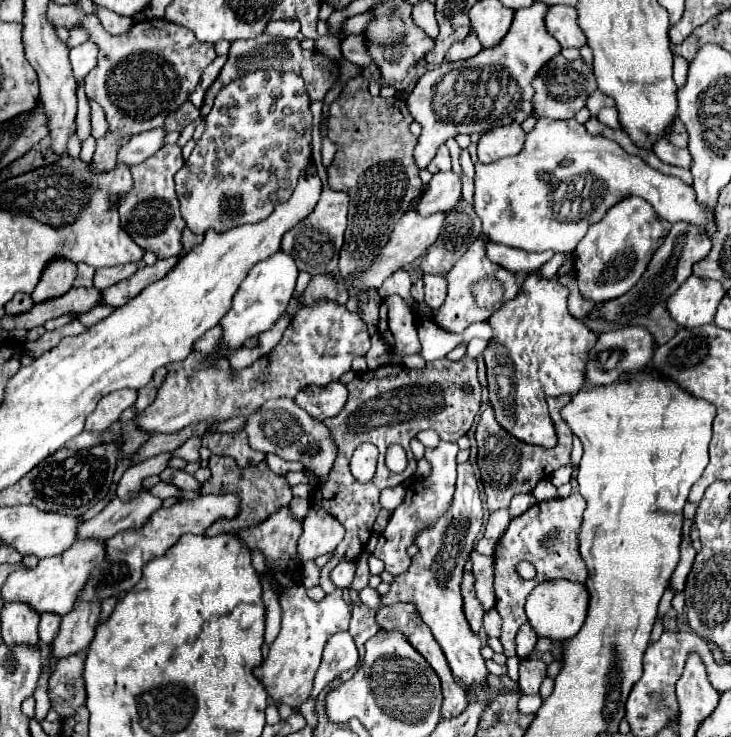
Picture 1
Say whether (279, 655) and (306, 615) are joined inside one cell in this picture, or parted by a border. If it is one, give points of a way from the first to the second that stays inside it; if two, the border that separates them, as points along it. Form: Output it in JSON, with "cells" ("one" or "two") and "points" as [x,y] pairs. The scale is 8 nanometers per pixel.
{"cells":"one","points":[[297,659],[311,644],[315,632]]}

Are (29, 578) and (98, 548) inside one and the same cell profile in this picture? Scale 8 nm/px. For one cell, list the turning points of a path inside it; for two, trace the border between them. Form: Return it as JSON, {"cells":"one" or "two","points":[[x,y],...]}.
{"cells":"one","points":[[76,573],[80,563]]}

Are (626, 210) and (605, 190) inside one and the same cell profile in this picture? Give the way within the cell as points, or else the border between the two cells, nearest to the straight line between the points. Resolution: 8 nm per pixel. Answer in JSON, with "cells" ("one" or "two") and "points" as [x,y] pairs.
{"cells":"two","points":[[579,241],[585,237],[589,227],[599,223],[613,205],[632,196],[642,197],[645,201],[648,201],[659,217],[666,219],[672,224]]}

